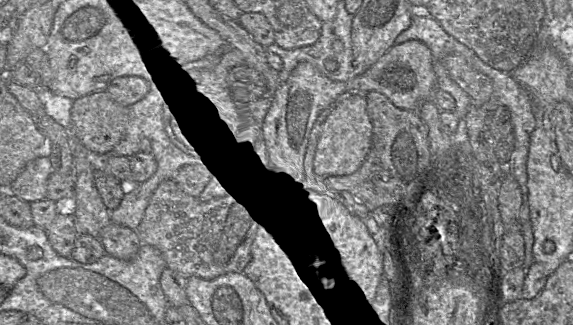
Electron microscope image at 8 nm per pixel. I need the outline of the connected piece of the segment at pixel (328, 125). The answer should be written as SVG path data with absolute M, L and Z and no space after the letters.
M345 93L331 107L322 123L313 168L318 176L344 176L356 172L372 145L372 123L367 113L365 94Z

